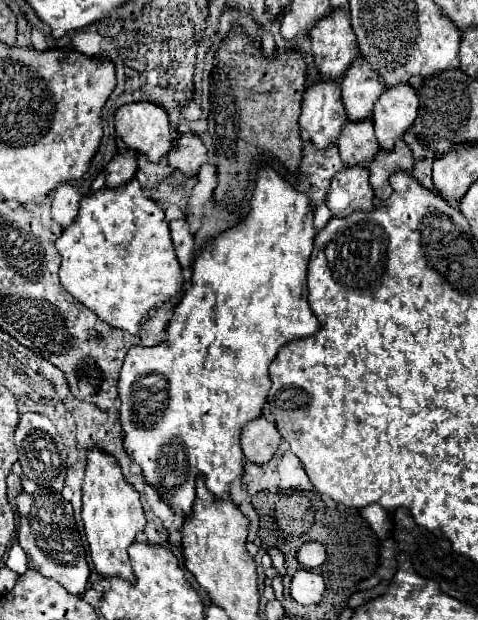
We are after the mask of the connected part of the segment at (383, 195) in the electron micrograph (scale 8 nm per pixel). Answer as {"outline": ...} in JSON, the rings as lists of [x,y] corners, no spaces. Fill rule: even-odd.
{"outline":[[[399,140],[395,142],[395,148],[391,152],[385,152],[381,150],[377,154],[377,158],[373,160],[373,164],[369,166],[369,172],[371,172],[371,186],[375,190],[375,198],[379,202],[387,200],[391,196],[391,184],[389,184],[389,176],[395,174],[395,172],[407,172],[411,174],[413,172],[413,154],[409,150],[409,146]]]}

